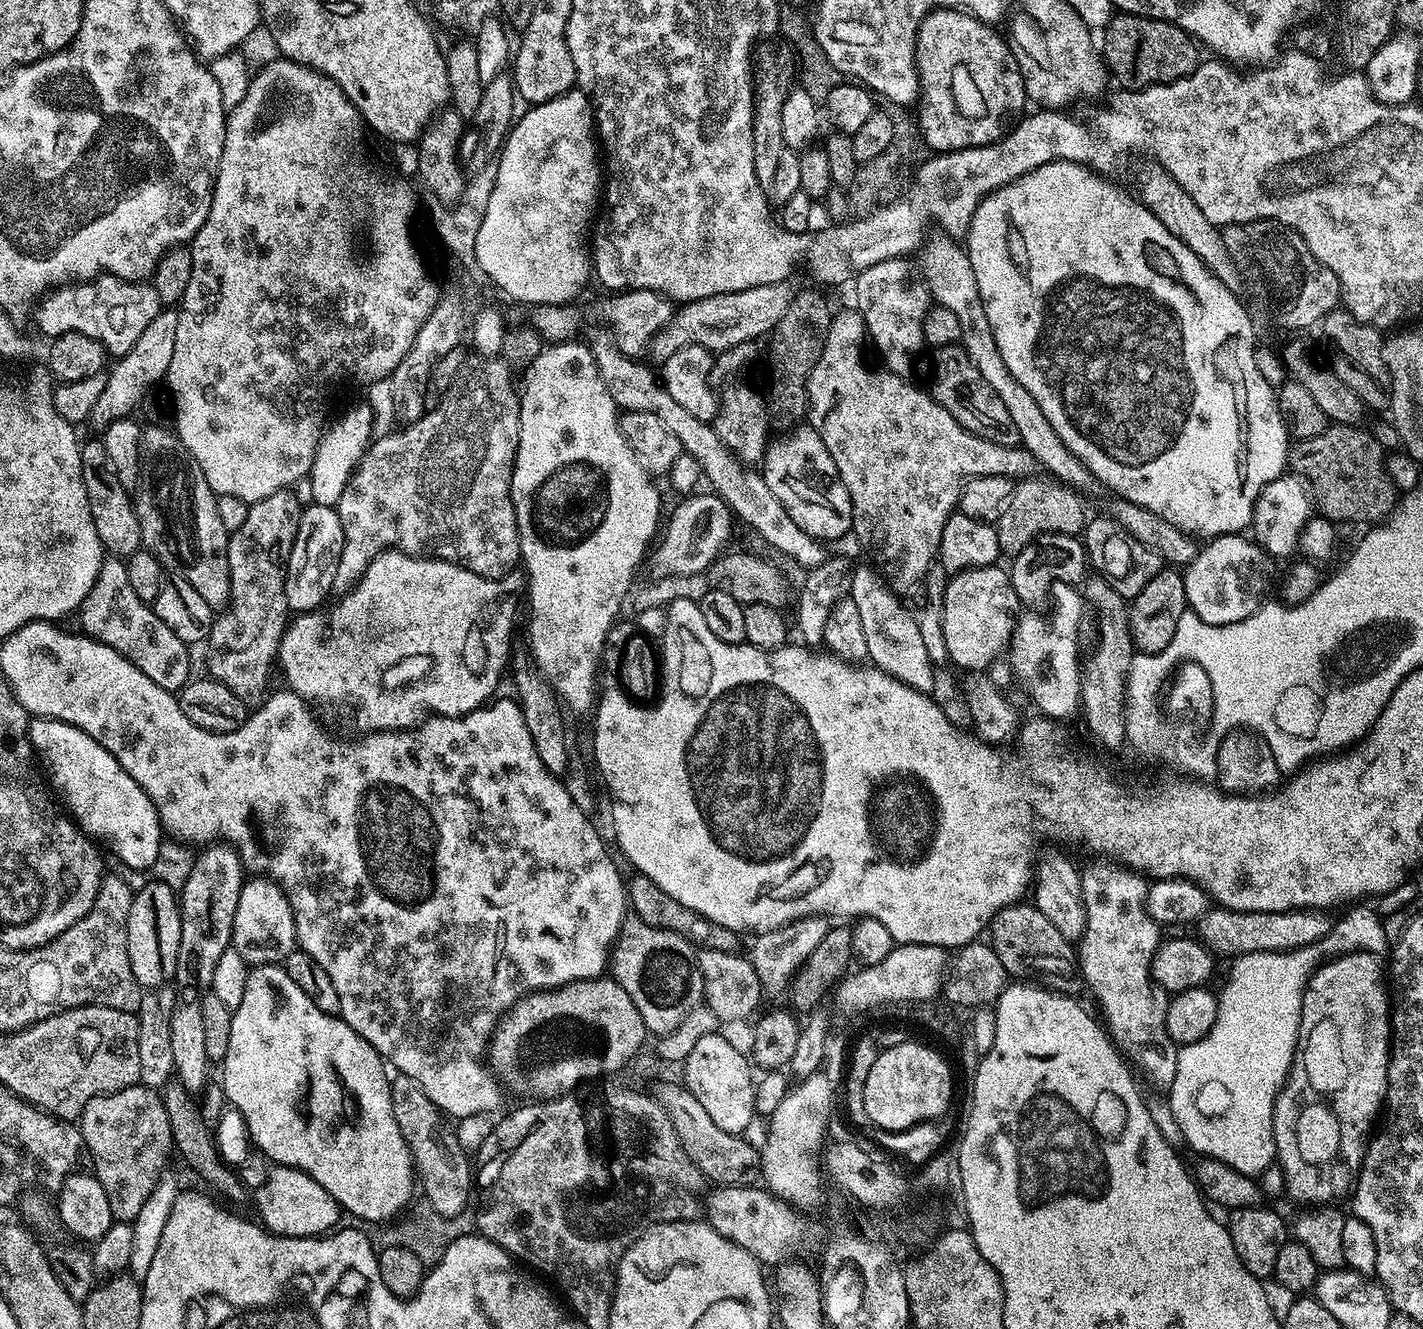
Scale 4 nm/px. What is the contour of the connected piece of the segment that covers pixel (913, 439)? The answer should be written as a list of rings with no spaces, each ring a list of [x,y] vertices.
[[[849,310],[849,312],[838,311],[831,317],[831,324],[828,328],[828,336],[825,338],[824,349],[821,357],[818,358],[817,365],[814,366],[811,375],[808,377],[809,390],[809,410],[807,419],[810,427],[826,442],[826,450],[830,450],[830,458],[834,458],[834,466],[838,466],[838,474],[850,493],[852,503],[852,532],[860,539],[862,547],[868,551],[868,556],[875,569],[883,576],[885,583],[897,594],[904,594],[907,588],[912,588],[921,583],[933,559],[937,557],[940,550],[940,539],[942,530],[946,526],[949,516],[957,511],[960,502],[960,491],[964,489],[964,483],[974,476],[1006,476],[1009,478],[1027,478],[1037,471],[1038,465],[1034,457],[1025,450],[1023,446],[1007,448],[998,446],[981,436],[975,436],[970,430],[962,427],[958,421],[944,409],[927,391],[915,388],[903,376],[896,376],[893,372],[879,370],[871,372],[864,365],[864,352],[860,347],[866,344],[866,333],[864,330],[864,320],[861,319],[859,312]]]

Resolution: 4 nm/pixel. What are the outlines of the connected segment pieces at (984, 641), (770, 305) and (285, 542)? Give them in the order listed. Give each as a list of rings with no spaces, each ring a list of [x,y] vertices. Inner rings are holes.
[[[1000,566],[967,568],[948,577],[945,600],[942,602],[941,624],[945,635],[948,659],[969,673],[980,674],[996,660],[996,655],[1009,647],[1012,629],[1016,626],[1020,599],[1012,585],[1011,575]]]
[[[783,280],[685,303],[681,307],[683,309],[675,313],[673,321],[652,339],[649,357],[652,356],[657,364],[663,364],[686,345],[696,344],[711,352],[719,352],[746,341],[757,341],[762,335],[769,335],[795,298],[796,288],[791,284],[791,281]]]
[[[275,492],[251,505],[242,526],[229,535],[230,594],[226,607],[213,619],[206,641],[207,675],[234,690],[249,706],[263,704],[269,695],[268,683],[280,655],[280,639],[290,623],[284,579],[302,511],[294,493]]]

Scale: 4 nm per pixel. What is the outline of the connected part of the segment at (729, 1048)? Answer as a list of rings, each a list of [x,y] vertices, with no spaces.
[[[719,1031],[706,1034],[706,1038],[690,1050],[690,1054],[682,1062],[684,1068],[684,1080],[689,1092],[702,1102],[702,1107],[706,1109],[706,1114],[710,1114],[715,1124],[726,1134],[735,1136],[747,1133],[747,1128],[751,1126],[752,1119],[757,1119],[758,1113],[755,1108],[755,1088],[753,1065],[749,1057],[744,1056],[727,1040],[720,1036]]]

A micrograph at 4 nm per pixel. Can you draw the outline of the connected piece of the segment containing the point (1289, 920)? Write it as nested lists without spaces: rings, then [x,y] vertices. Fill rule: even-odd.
[[[1213,907],[1204,916],[1203,939],[1215,953],[1293,952],[1310,946],[1330,934],[1334,920],[1323,908],[1294,908],[1290,912],[1233,912],[1230,908]]]

